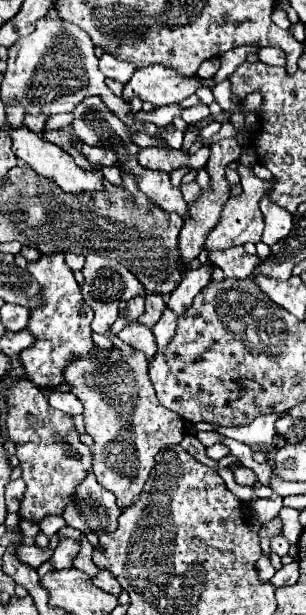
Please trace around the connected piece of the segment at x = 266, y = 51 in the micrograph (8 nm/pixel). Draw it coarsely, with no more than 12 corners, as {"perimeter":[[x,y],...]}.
{"perimeter":[[260,48],[260,62],[270,66],[286,64],[280,48]]}

